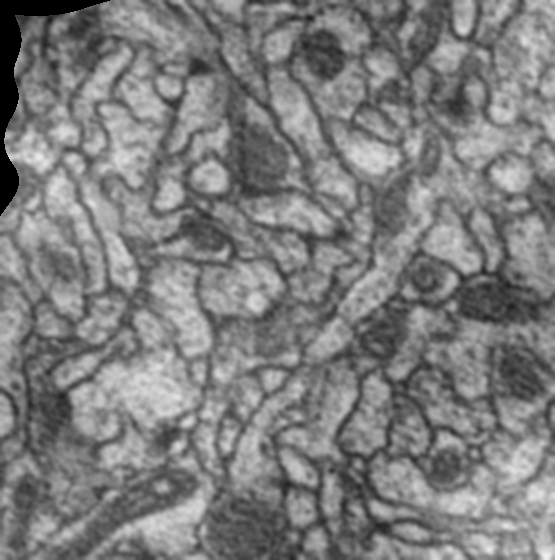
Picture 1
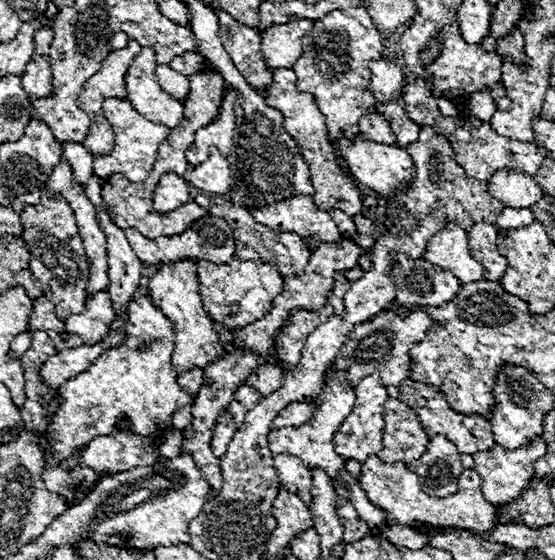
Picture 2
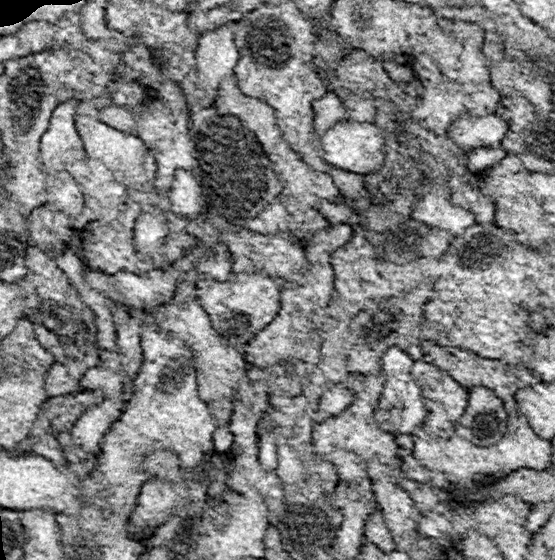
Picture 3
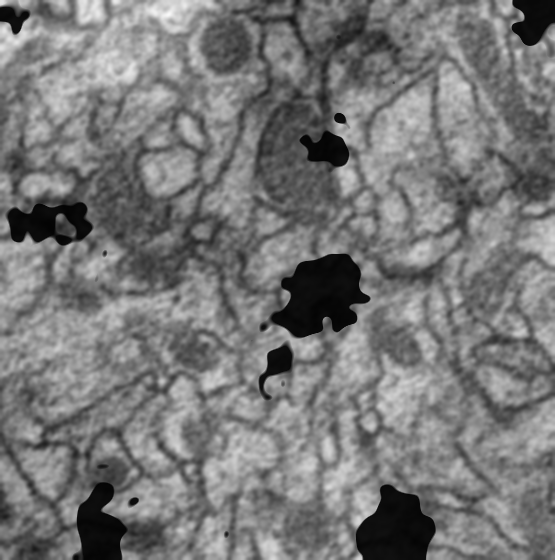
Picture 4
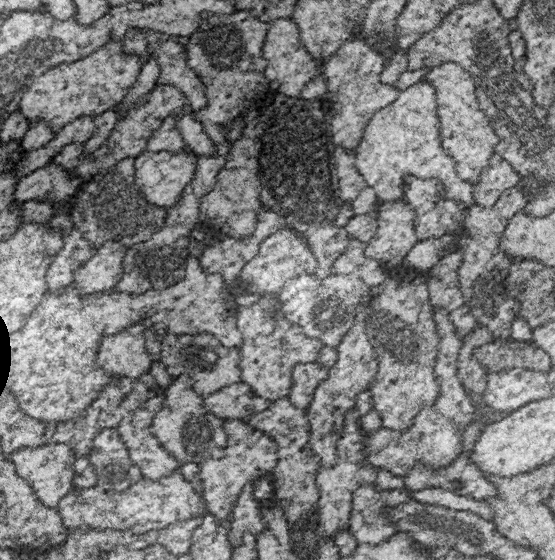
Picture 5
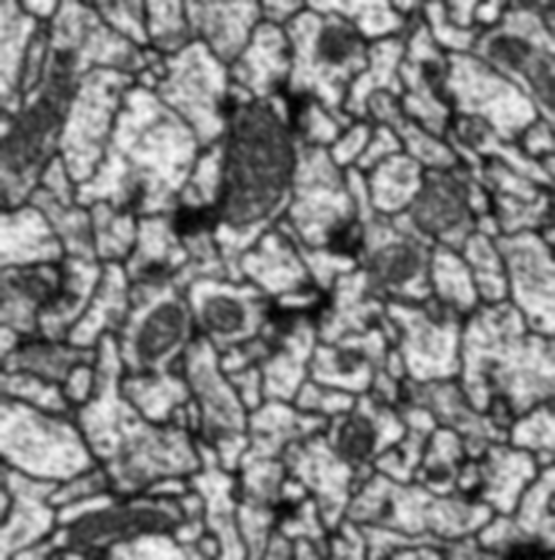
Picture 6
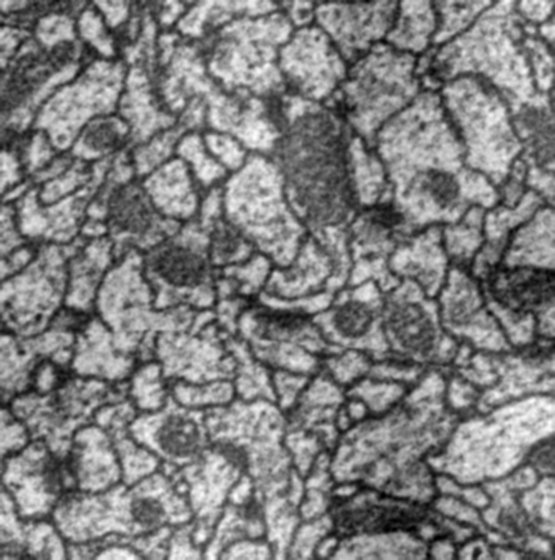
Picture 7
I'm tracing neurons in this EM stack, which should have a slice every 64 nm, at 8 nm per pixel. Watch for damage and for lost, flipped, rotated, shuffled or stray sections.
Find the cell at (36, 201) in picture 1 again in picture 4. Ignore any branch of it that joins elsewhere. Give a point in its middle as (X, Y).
(537, 186)

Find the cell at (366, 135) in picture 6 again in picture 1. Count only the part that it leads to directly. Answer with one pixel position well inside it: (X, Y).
(372, 120)

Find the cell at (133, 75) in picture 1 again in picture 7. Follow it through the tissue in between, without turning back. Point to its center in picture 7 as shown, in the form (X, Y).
(423, 156)

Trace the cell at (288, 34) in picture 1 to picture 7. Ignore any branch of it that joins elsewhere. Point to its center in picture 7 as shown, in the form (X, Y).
(312, 67)

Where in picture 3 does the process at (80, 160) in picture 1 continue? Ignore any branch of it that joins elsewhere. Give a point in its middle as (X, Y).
(53, 229)

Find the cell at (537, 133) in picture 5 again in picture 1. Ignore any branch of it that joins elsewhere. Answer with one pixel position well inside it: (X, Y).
(74, 33)

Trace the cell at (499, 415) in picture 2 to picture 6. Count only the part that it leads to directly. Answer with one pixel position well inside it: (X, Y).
(549, 427)

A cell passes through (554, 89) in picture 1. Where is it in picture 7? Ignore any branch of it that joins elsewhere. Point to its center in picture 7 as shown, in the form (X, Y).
(35, 155)

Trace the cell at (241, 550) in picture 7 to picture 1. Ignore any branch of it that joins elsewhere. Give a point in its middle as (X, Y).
(317, 539)

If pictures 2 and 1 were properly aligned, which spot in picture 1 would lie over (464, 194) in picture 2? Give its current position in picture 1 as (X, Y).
(461, 187)

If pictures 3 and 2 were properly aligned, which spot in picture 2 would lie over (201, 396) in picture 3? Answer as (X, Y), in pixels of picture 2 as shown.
(172, 370)

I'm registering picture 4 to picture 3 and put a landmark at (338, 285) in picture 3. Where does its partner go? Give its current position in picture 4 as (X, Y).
(219, 299)

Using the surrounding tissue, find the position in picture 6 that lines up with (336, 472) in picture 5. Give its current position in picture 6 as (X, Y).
(218, 472)

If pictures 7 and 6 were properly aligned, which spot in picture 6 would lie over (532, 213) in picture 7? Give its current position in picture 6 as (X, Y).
(42, 211)

